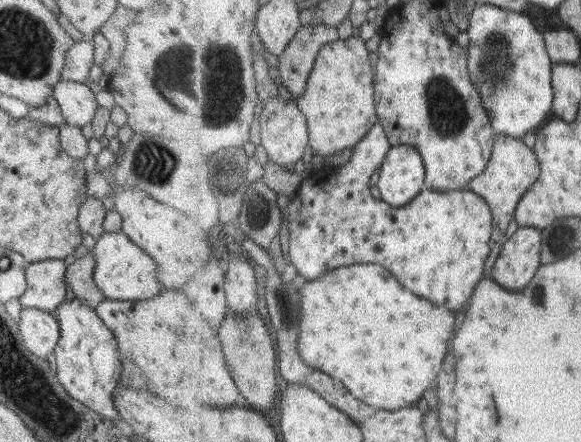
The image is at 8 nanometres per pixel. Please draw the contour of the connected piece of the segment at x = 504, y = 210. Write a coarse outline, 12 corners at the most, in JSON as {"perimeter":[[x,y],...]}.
{"perimeter":[[500,134],[469,186],[494,208],[495,243],[543,176],[536,148]]}

